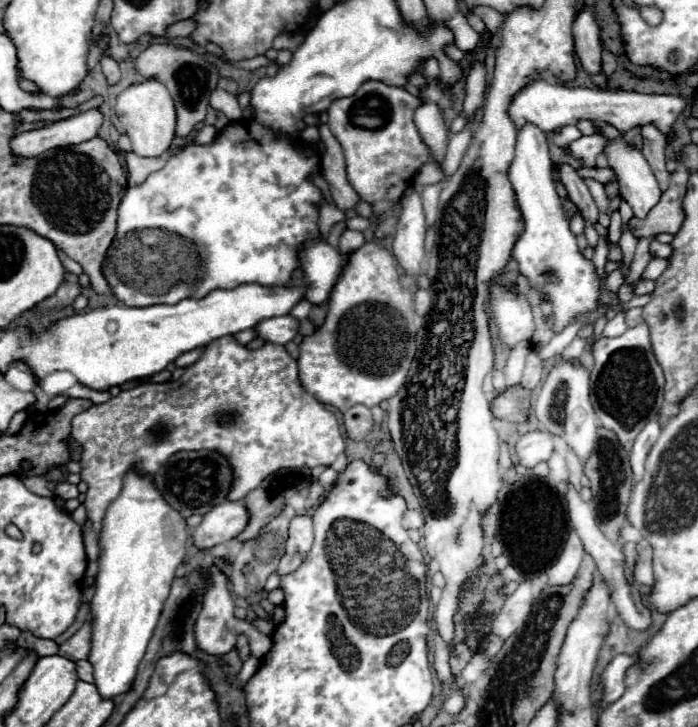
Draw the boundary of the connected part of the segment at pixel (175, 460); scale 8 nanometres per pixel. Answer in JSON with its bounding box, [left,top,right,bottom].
[153,451,233,517]

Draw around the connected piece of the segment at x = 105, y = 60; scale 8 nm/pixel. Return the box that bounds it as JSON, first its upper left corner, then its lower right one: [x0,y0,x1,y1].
[101,53,121,83]

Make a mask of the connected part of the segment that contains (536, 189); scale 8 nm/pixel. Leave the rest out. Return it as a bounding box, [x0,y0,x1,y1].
[509,125,607,333]

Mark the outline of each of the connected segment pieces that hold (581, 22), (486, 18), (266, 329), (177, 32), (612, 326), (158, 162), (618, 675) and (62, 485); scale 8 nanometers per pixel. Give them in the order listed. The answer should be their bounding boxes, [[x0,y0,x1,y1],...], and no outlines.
[[573,7,601,77],[475,7,505,33],[257,315,299,345],[167,19,197,37],[603,311,627,337],[123,147,177,187],[603,655,639,705],[55,481,79,499]]

